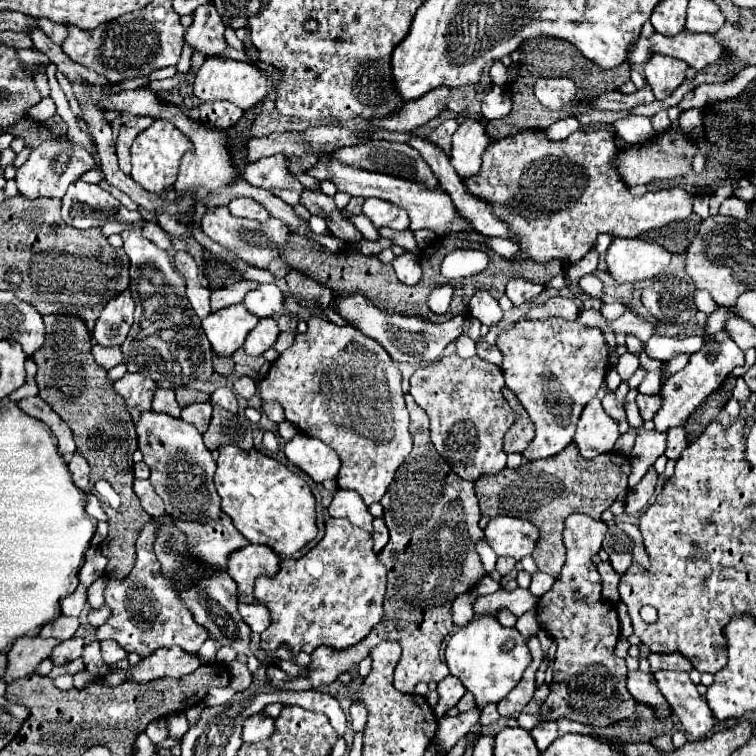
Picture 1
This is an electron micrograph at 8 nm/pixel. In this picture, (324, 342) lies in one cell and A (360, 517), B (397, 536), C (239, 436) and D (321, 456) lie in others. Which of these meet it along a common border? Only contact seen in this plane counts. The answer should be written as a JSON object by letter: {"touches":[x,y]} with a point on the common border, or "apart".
{"A":{"touches":[355,492]},"B":{"touches":[411,449]},"C":"apart","D":{"touches":[327,446]}}

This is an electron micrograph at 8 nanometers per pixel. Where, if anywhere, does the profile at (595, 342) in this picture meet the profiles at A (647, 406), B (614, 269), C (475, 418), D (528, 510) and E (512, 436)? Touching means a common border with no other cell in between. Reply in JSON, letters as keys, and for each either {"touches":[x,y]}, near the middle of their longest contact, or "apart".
{"A":"apart","B":"apart","C":{"touches":[503,376]},"D":{"touches":[550,456]},"E":{"touches":[525,412]}}

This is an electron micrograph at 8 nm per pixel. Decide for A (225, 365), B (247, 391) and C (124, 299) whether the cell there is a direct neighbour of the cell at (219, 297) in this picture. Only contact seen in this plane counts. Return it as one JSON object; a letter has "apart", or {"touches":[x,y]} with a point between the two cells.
{"A":"apart","B":"apart","C":"apart"}

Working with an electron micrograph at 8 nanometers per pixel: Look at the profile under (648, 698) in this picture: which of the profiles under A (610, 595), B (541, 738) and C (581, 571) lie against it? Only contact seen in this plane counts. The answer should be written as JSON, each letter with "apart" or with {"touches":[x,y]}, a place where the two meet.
{"A":"apart","B":"apart","C":{"touches":[628,690]}}

